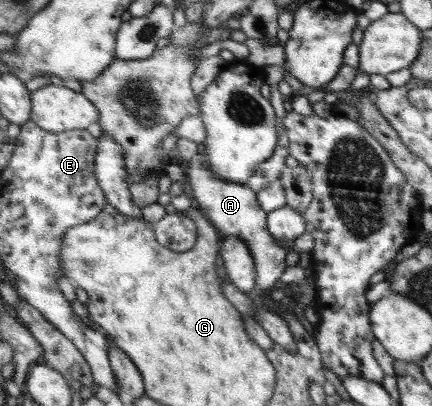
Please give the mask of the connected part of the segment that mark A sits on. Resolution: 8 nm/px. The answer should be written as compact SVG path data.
M199 151L189 161L189 165L185 168L185 175L195 205L198 205L208 215L208 219L212 220L215 227L218 227L220 233L228 237L237 237L243 239L244 243L247 243L247 247L250 247L251 254L254 256L256 265L256 286L260 289L260 300L264 300L266 293L270 291L270 287L276 285L278 277L284 273L287 265L284 263L288 251L295 251L296 253L310 252L315 246L315 239L312 234L306 229L305 232L292 241L290 247L286 245L280 245L276 241L275 236L268 233L266 229L266 213L259 203L259 199L256 199L256 194L252 189L248 189L246 185L240 185L240 183L232 183L218 177L215 173L212 173L210 167L207 167L207 159L203 155L202 151Z

